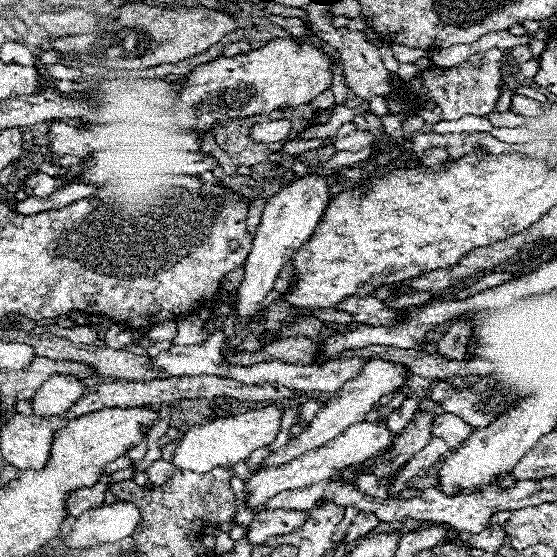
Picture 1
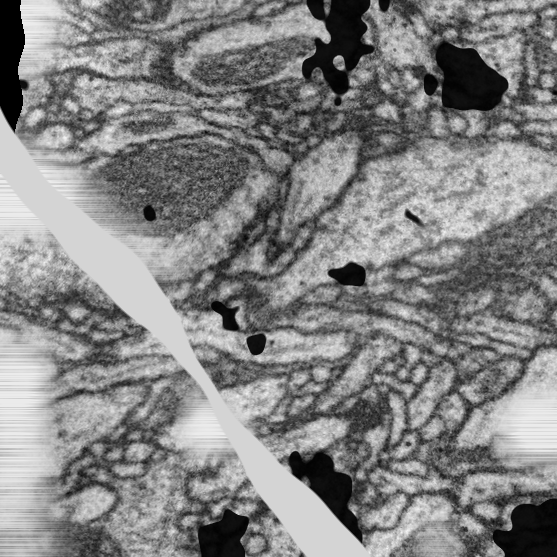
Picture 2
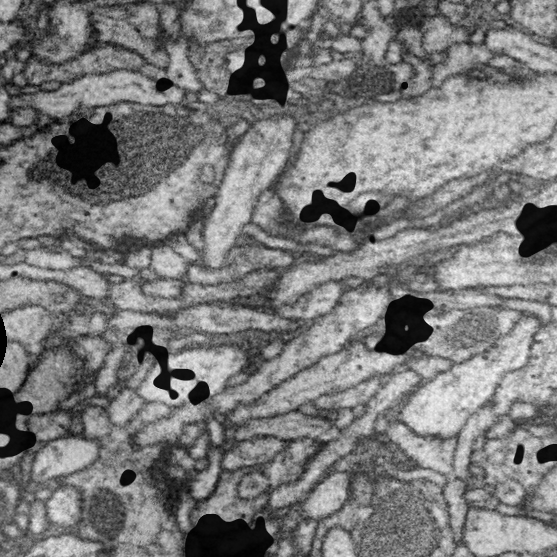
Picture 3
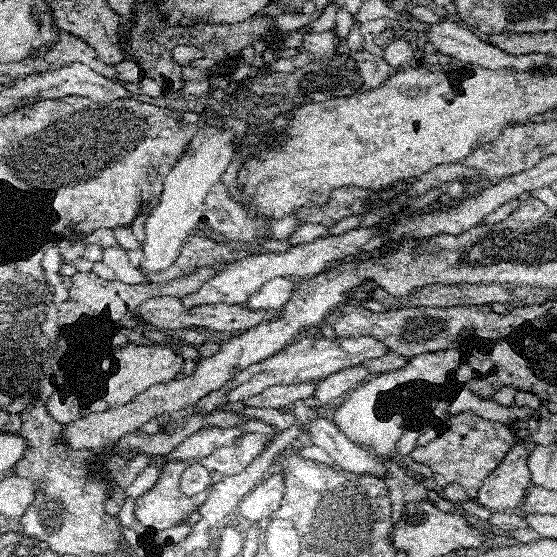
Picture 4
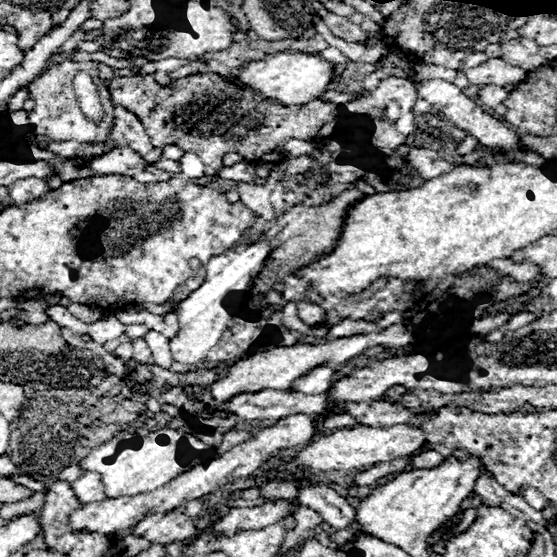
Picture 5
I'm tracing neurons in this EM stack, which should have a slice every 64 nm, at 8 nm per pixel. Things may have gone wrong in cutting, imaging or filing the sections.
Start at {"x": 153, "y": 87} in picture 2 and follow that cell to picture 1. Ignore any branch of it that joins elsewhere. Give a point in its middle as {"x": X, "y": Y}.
{"x": 65, "y": 140}

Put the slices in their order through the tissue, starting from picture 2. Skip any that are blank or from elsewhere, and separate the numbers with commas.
2, 1, 3, 4, 5

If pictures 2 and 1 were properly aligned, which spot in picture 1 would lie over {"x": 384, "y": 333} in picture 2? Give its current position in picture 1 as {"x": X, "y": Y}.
{"x": 375, "y": 360}

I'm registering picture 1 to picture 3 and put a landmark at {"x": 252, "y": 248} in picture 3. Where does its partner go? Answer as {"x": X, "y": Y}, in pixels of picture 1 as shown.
{"x": 279, "y": 318}

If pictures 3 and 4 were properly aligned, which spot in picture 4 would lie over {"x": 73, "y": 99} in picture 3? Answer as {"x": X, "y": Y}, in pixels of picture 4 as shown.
{"x": 21, "y": 92}

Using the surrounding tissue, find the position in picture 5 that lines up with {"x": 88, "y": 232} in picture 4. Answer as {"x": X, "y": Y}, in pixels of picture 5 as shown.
{"x": 125, "y": 312}

